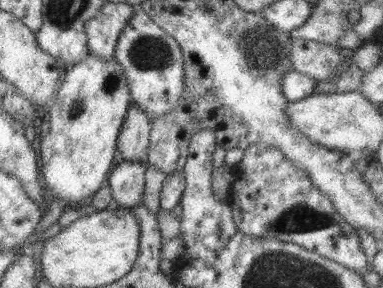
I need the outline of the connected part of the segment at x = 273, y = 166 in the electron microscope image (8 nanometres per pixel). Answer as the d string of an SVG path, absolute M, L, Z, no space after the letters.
M248 146L240 161L231 167L231 173L236 176L228 201L231 217L241 234L290 242L350 271L364 271L366 257L355 229L344 222L330 201L310 183L308 174L292 165L276 146Z

